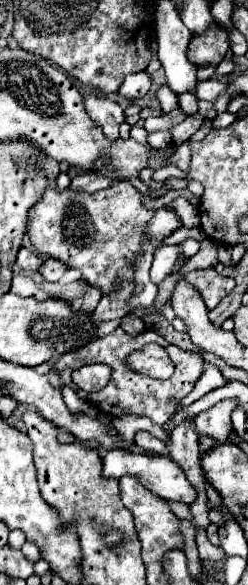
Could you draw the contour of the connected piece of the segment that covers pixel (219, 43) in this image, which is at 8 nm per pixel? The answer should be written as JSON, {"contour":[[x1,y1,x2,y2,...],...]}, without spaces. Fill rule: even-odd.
{"contour":[[213,24,207,32,193,36,189,42,189,60,195,66,217,66,229,50,229,30]]}

